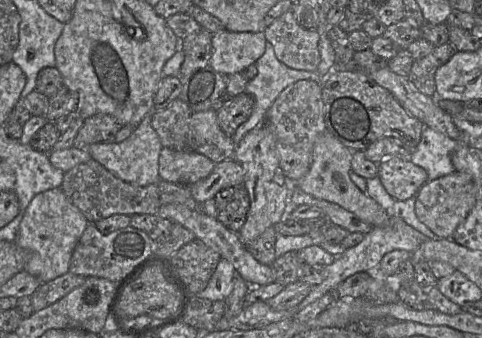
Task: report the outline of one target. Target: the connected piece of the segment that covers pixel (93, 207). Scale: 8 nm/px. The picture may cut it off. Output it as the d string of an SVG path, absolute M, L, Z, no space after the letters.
M94 159L78 164L65 172L60 188L89 223L94 223L115 214L129 216L134 214L157 215L160 208L157 183L143 187L132 185L114 176Z

